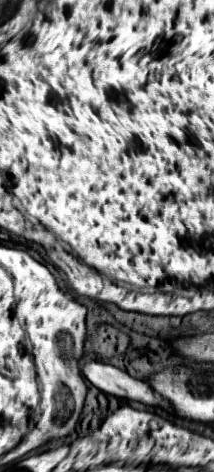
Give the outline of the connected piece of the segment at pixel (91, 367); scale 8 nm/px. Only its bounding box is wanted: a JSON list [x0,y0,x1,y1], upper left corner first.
[82,361,154,405]

